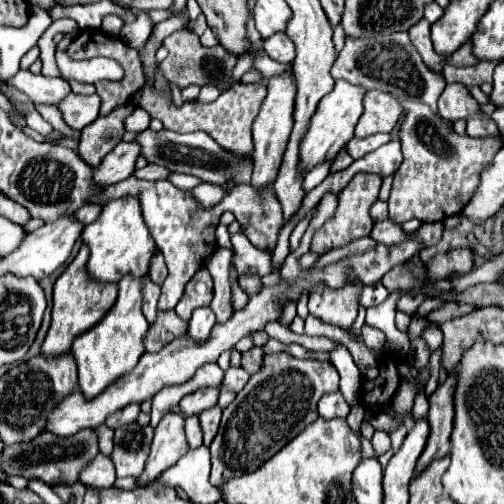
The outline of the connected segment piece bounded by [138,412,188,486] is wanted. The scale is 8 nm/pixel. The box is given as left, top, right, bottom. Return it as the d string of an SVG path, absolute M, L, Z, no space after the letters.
M170 412L154 428L154 442L146 462L146 470L138 478L138 486L150 484L160 472L174 466L180 456L188 452L188 442L184 434L184 416Z

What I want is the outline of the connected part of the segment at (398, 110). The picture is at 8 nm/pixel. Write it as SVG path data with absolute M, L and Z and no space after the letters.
M366 92L364 96L364 112L356 124L354 136L366 138L376 132L390 132L402 114L402 106L388 92Z

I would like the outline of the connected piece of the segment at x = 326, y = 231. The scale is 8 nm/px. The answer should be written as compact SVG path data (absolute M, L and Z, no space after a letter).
M366 172L354 174L354 178L348 182L348 186L338 194L338 210L336 210L334 218L330 218L320 230L316 230L312 244L310 244L310 252L326 254L334 248L342 248L342 246L350 244L356 238L370 236L372 226L374 226L374 220L370 216L370 208L378 200L380 184L382 184L382 178L378 174L366 174Z

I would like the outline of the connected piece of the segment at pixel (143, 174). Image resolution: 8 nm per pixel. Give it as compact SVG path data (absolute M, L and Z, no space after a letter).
M148 164L148 166L140 168L140 170L136 170L134 174L138 178L144 178L144 180L166 180L172 174L172 170L168 170L164 166L158 166L158 164Z

